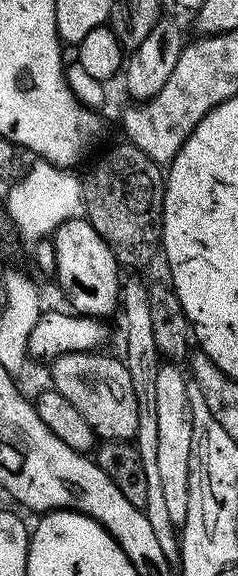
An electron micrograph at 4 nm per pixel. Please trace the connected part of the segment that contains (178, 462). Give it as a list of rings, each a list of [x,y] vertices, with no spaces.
[[[161,364],[157,367],[156,417],[159,423],[159,452],[156,453],[156,464],[159,467],[164,499],[167,500],[168,515],[176,524],[184,523],[187,516],[189,499],[189,461],[191,460],[191,440],[193,439],[193,421],[189,411],[187,374],[177,364]]]

